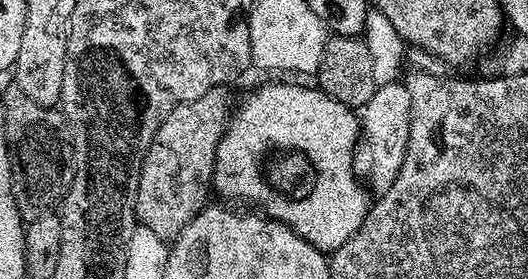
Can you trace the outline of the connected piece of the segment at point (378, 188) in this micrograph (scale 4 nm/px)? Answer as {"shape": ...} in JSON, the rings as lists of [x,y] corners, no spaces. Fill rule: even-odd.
{"shape":[[[401,81],[379,86],[368,100],[368,104],[360,110],[360,137],[354,147],[354,173],[375,195],[381,196],[396,184],[396,176],[400,176],[400,164],[404,164],[404,152],[408,148],[408,130],[412,124],[412,100],[408,96],[408,88]]]}

